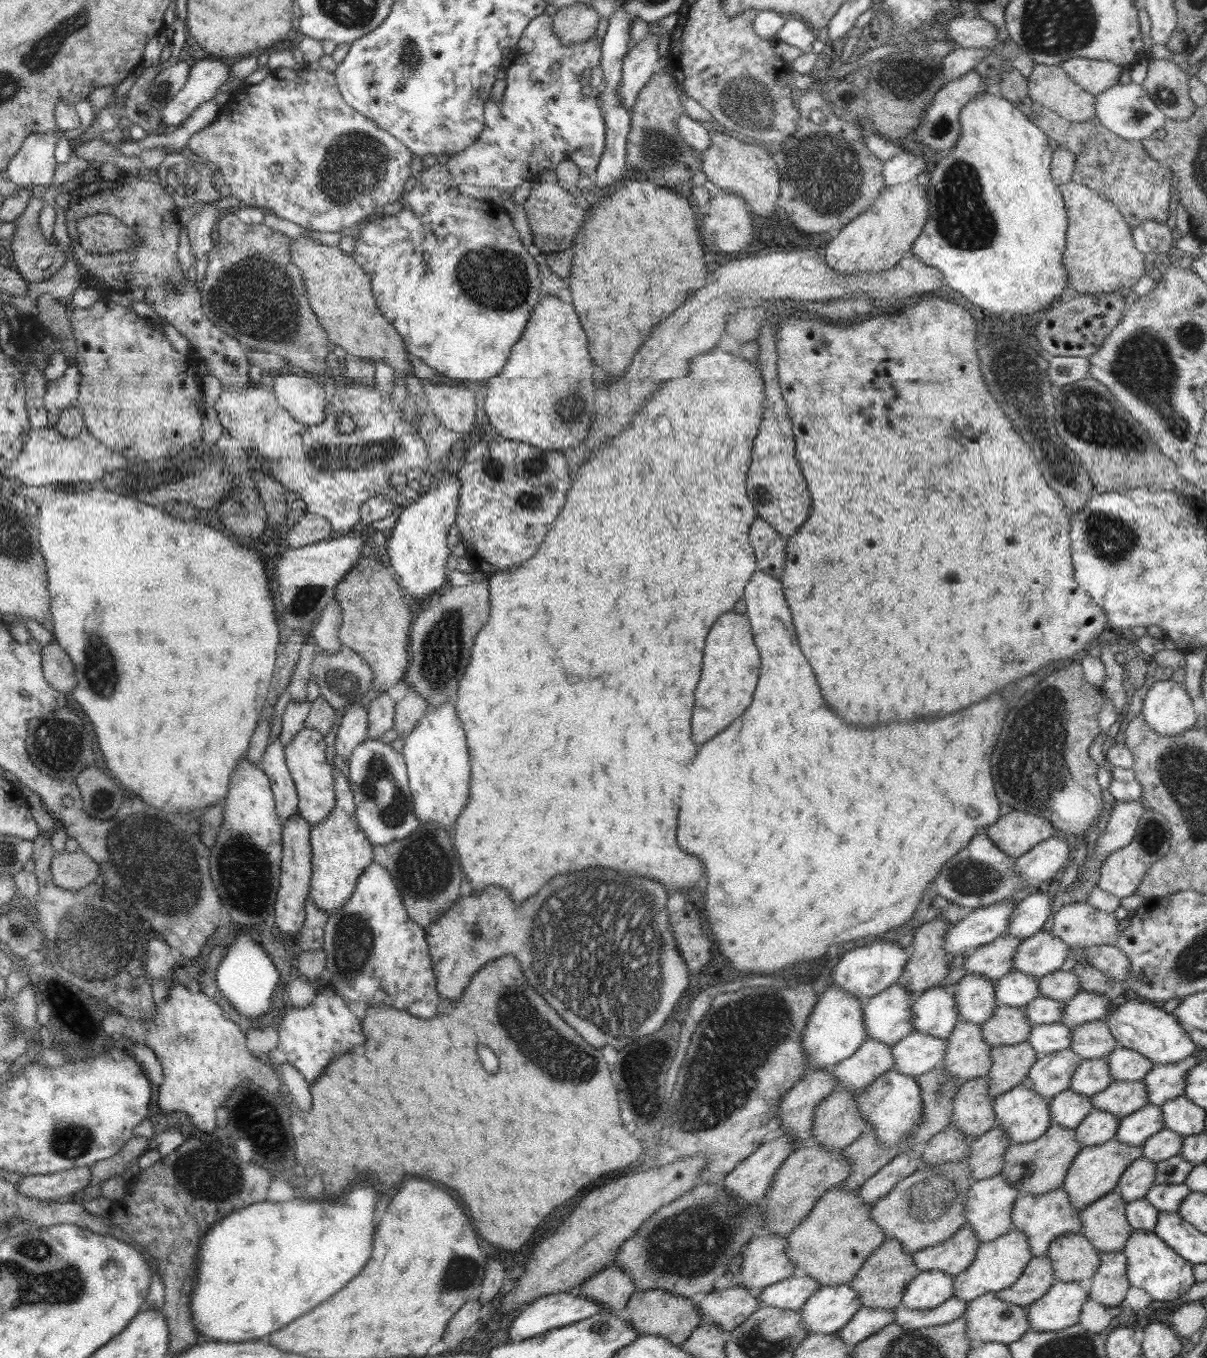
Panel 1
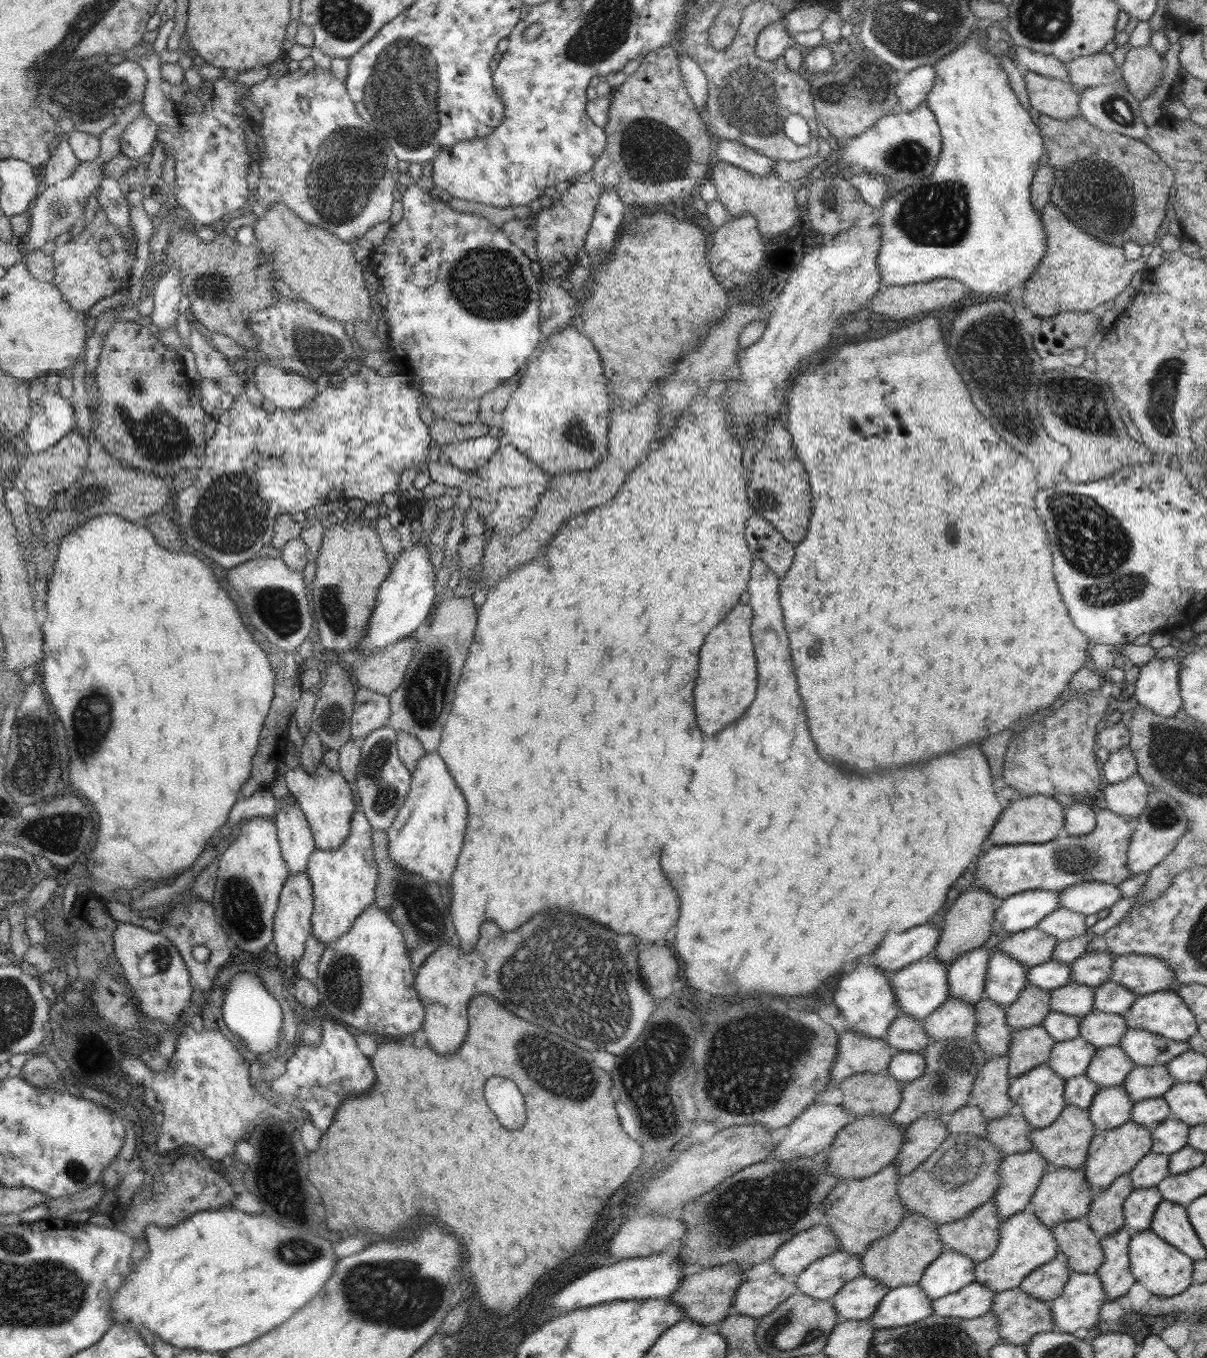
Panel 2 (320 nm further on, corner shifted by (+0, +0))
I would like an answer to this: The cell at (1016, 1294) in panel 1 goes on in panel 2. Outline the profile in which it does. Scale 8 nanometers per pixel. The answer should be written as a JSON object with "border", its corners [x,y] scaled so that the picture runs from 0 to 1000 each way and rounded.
{"border":[[[877,921],[870,929],[854,936],[847,943],[844,948],[860,957],[870,959],[878,954],[887,937],[888,936],[885,932],[884,925],[880,921]]]}

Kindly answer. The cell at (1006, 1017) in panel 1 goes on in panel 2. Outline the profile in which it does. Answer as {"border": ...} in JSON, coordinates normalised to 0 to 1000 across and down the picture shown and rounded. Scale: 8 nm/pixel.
{"border":[[[851,725],[844,731],[843,737],[832,743],[833,753],[838,758],[862,755],[871,744],[870,731]]]}

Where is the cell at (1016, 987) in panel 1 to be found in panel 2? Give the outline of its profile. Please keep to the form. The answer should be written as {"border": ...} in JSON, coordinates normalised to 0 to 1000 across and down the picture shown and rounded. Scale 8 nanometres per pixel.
{"border":[[[872,706],[862,711],[852,712],[850,716],[852,725],[872,730],[887,722],[888,713],[885,709]]]}

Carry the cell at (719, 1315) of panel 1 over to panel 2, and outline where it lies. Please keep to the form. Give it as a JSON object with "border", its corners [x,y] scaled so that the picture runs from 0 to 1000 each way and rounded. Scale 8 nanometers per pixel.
{"border":[[[642,936],[633,941],[616,943],[608,954],[606,965],[630,972],[659,951],[659,943]]]}

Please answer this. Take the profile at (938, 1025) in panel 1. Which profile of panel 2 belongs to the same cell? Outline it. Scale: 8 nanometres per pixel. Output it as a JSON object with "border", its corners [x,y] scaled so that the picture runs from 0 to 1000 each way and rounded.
{"border":[[[816,697],[797,703],[785,711],[787,734],[809,740],[815,735],[815,726],[821,700]]]}

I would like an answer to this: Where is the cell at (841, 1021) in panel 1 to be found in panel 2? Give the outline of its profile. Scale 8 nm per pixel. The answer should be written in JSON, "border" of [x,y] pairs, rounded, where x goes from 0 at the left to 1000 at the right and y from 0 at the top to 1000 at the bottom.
{"border":[[[722,708],[713,709],[706,717],[698,719],[692,730],[691,739],[703,753],[703,758],[709,759],[722,764],[735,765],[736,758],[741,750],[746,746],[743,740],[742,730],[737,726],[737,718]]]}

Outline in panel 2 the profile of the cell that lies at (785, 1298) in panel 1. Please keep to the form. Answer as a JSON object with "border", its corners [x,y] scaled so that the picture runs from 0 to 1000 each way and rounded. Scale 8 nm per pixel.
{"border":[[[694,920],[672,929],[661,939],[659,945],[661,951],[689,959],[699,945],[714,939],[713,927]]]}

